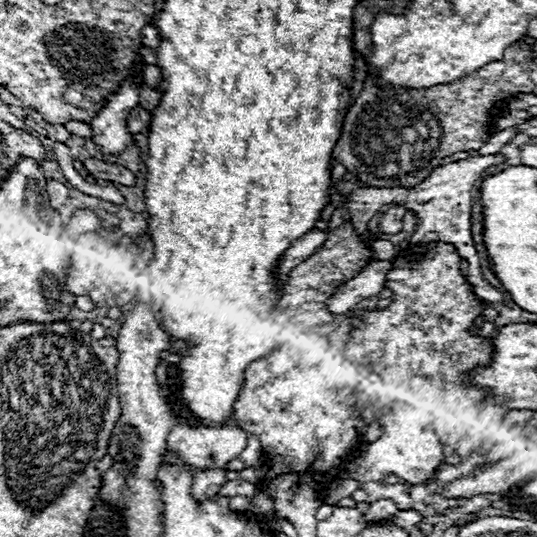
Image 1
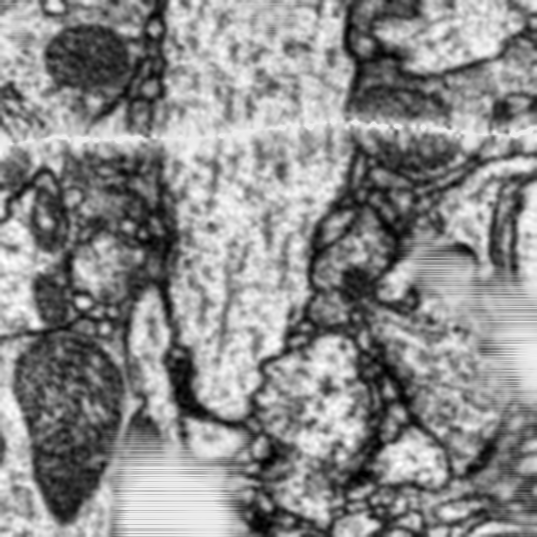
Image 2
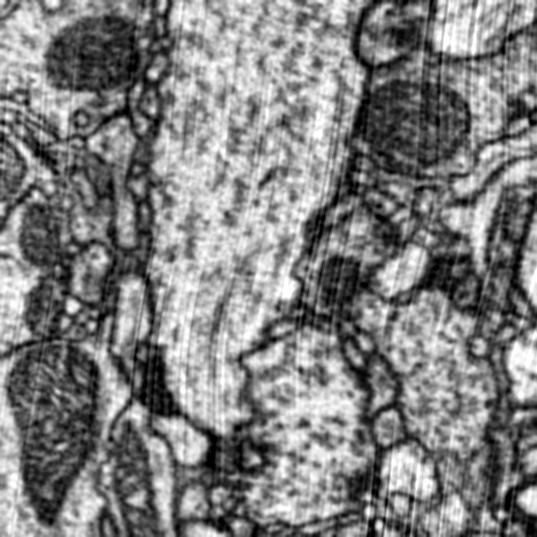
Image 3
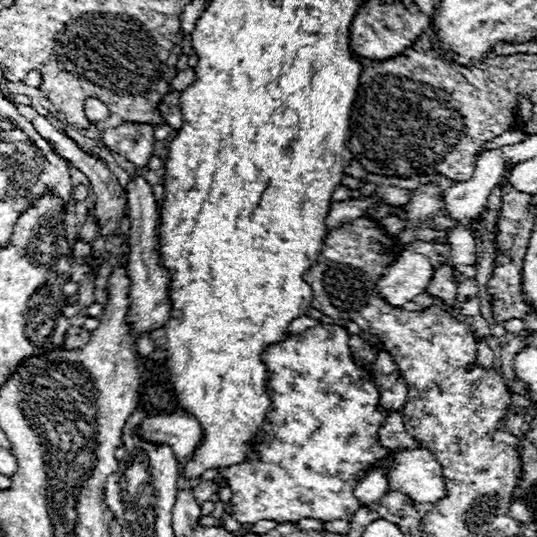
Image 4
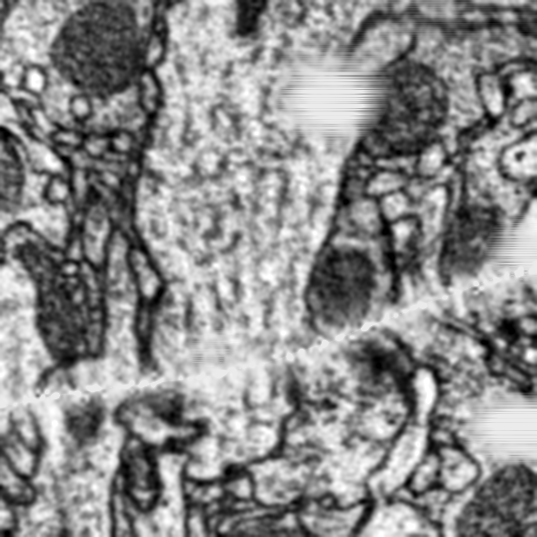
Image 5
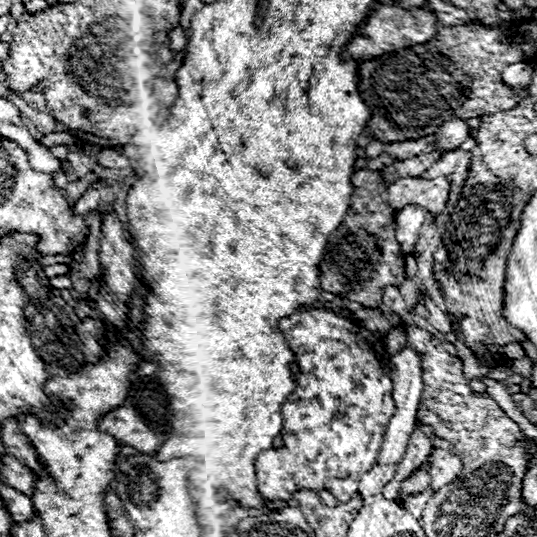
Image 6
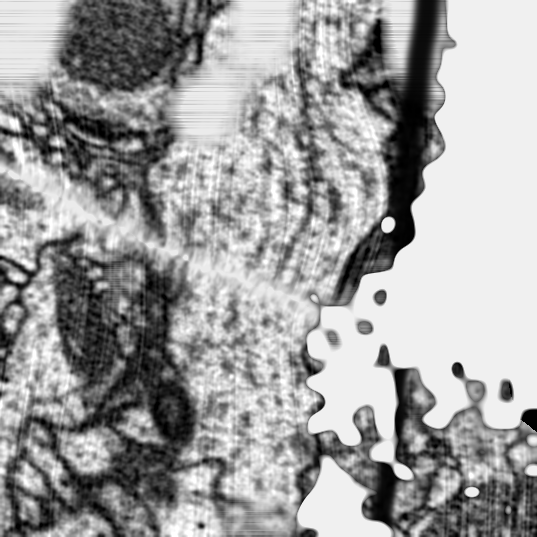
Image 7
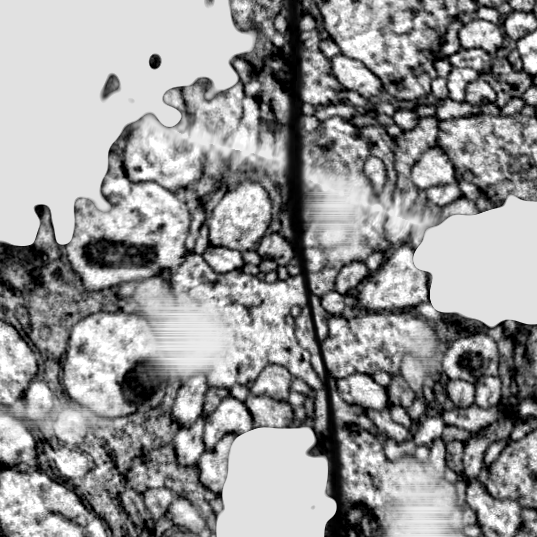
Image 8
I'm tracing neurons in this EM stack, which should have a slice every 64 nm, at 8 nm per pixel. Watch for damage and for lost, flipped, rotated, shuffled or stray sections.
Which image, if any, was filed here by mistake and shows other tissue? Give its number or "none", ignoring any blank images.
8

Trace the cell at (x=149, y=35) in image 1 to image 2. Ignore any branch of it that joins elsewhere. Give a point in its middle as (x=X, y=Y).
(x=155, y=28)

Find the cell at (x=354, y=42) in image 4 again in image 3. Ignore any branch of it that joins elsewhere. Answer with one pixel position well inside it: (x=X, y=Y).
(x=378, y=45)

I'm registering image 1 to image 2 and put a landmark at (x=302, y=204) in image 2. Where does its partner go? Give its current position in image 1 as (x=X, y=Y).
(x=282, y=221)

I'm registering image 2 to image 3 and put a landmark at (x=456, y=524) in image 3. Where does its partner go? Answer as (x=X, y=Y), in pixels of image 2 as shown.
(x=475, y=516)

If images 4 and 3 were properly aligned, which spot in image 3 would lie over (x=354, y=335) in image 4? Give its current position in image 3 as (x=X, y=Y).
(x=347, y=330)

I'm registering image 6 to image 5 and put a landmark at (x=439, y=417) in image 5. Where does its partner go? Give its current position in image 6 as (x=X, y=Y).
(x=421, y=415)

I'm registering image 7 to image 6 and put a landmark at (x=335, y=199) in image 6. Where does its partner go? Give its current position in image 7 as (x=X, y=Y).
(x=372, y=208)

